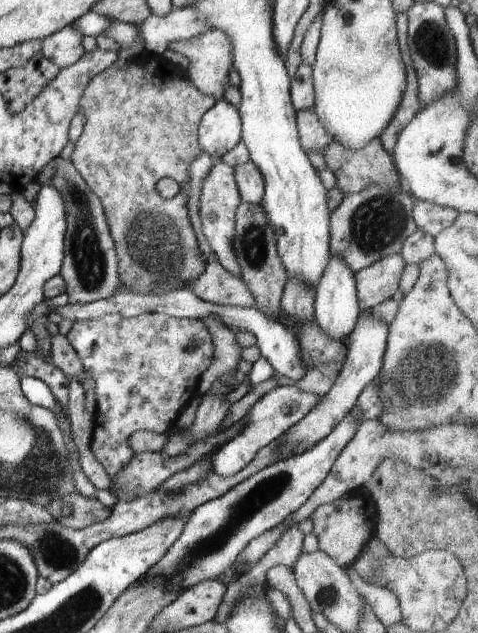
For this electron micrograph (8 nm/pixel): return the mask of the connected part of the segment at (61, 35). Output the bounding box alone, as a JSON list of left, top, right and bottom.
[41,27,85,69]

